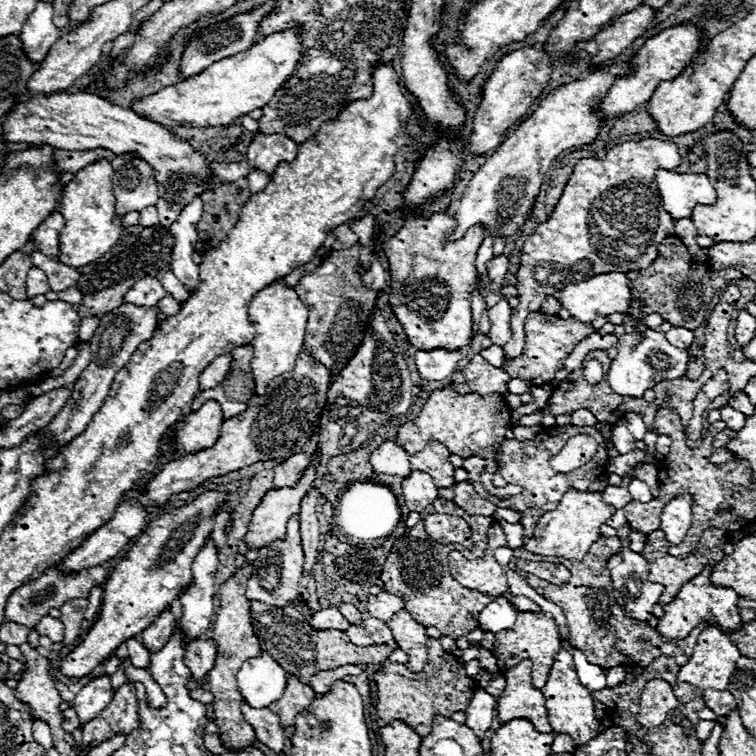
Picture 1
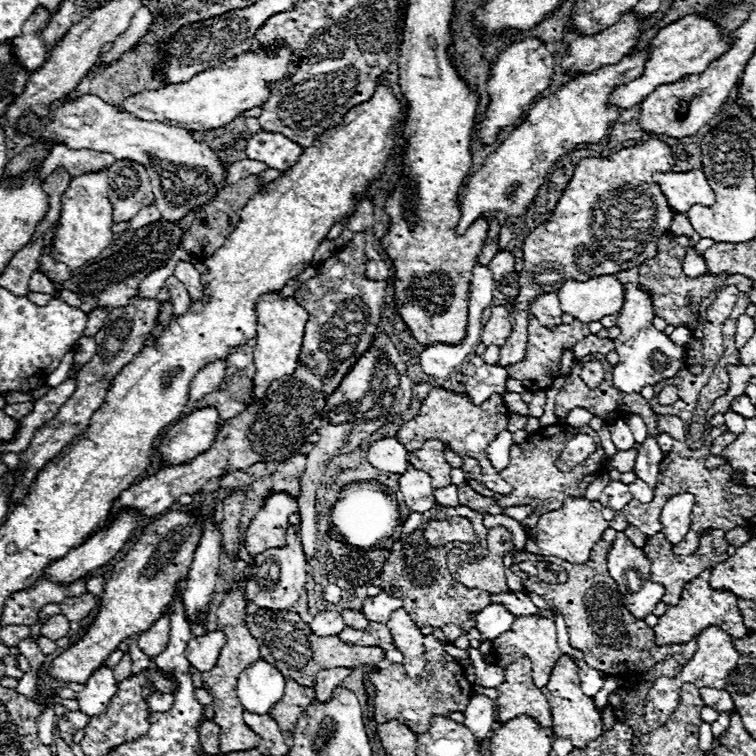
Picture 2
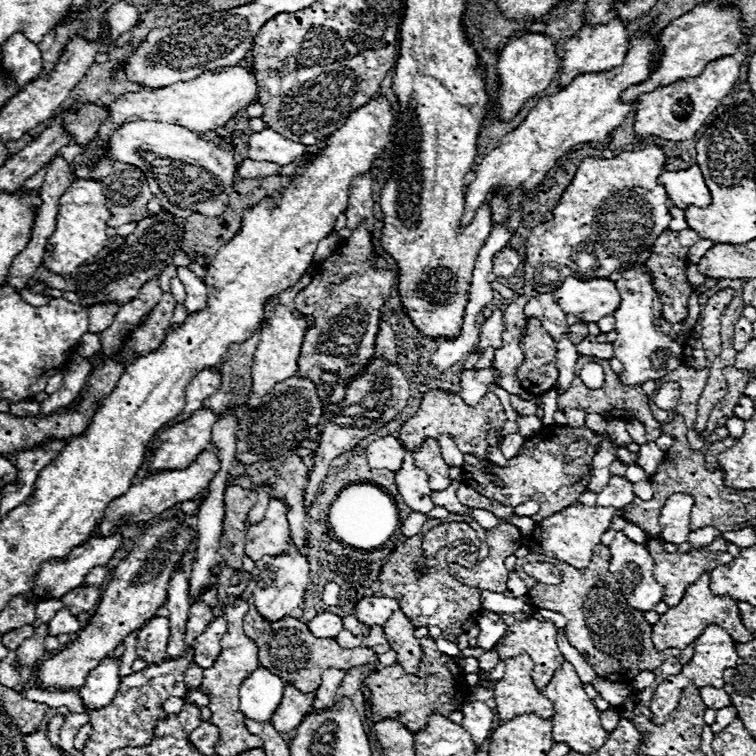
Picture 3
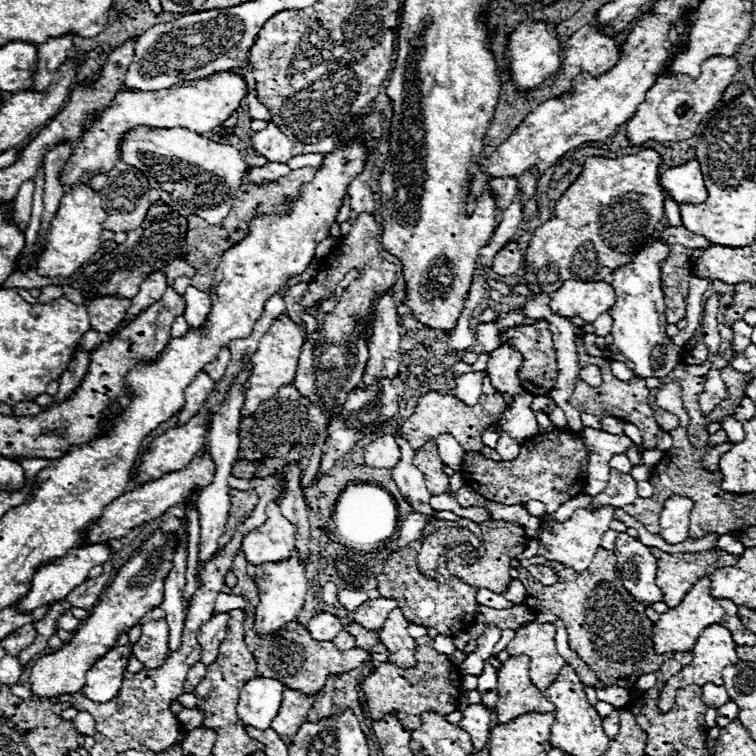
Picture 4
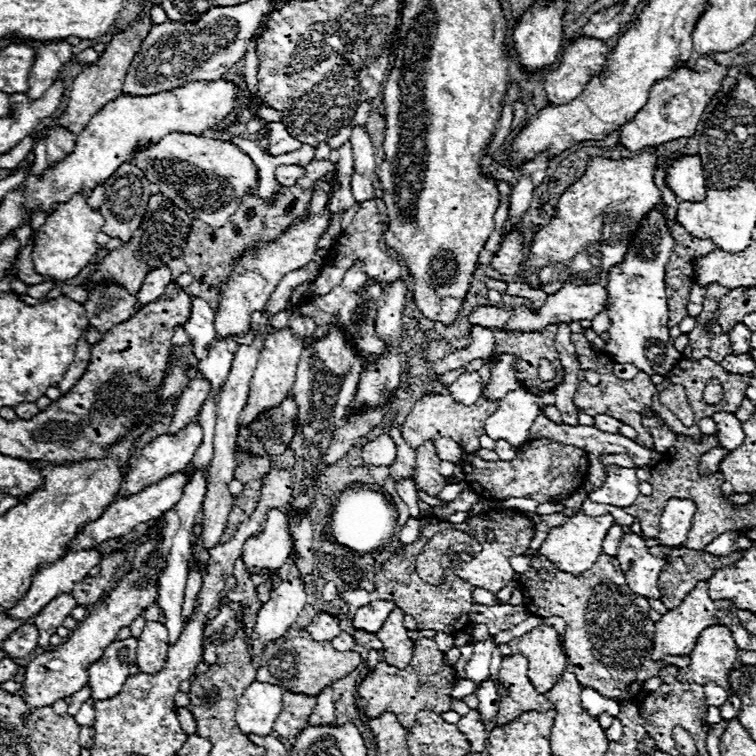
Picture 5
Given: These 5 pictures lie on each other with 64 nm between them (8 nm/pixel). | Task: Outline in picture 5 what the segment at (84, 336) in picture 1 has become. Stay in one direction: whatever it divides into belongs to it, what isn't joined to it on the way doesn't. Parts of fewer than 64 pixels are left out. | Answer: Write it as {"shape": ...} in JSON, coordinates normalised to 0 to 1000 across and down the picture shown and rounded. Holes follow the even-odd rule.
{"shape":[[[130,376],[119,381],[111,410],[122,434],[130,439],[143,439],[183,410],[180,399],[180,389],[172,389],[159,376]]]}

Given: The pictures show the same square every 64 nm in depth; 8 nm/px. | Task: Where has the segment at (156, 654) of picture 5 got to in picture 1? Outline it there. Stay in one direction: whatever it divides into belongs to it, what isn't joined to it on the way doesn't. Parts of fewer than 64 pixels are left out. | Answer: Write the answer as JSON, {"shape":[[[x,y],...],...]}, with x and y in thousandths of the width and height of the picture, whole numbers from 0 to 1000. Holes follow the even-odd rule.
{"shape":[[[217,807],[212,817],[206,817],[185,841],[188,841],[188,852],[193,860],[198,862],[209,862],[212,857],[217,857],[217,852],[222,849],[228,833],[230,833],[230,825],[233,825],[233,817]]]}

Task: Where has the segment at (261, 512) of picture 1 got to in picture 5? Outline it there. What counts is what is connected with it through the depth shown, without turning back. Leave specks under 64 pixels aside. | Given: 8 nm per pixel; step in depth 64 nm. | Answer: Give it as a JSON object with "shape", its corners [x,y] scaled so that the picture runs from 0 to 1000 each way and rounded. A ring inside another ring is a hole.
{"shape":[[[354,675],[354,690],[349,701],[333,709],[320,725],[320,743],[328,759],[344,759],[347,754],[370,751],[386,728],[386,712],[378,701],[378,685],[370,675]]]}

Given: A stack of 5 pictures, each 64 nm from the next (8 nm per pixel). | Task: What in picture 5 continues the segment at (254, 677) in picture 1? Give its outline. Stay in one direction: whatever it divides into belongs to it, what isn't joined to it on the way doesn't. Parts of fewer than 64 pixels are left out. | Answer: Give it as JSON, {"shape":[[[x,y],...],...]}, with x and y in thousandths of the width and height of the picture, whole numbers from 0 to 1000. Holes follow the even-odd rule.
{"shape":[[[336,902],[323,913],[323,921],[315,926],[312,955],[320,971],[354,974],[360,971],[360,960],[365,947],[373,939],[373,910],[362,910],[360,905]]]}

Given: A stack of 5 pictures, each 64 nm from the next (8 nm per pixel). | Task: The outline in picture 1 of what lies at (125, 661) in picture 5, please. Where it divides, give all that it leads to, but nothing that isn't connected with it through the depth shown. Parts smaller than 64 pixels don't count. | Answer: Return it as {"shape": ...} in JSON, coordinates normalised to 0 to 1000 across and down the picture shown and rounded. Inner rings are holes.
{"shape":[[[135,892],[132,897],[122,897],[106,913],[106,918],[101,918],[101,926],[98,926],[98,939],[103,942],[108,958],[127,950],[148,929],[148,921],[151,921],[151,913],[143,892]]]}

